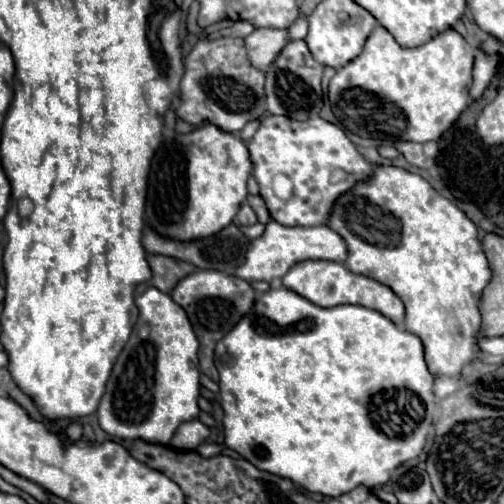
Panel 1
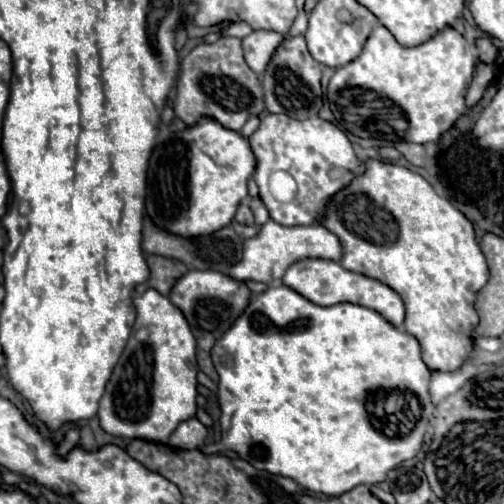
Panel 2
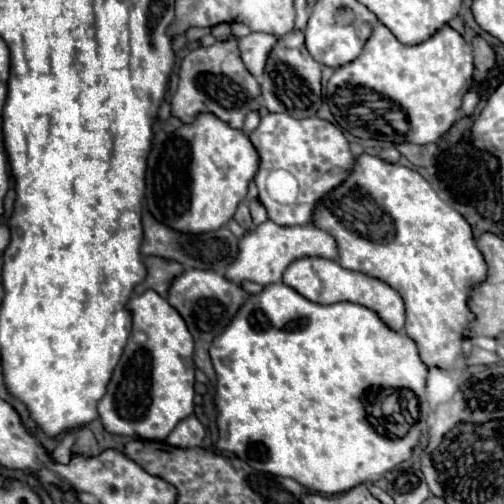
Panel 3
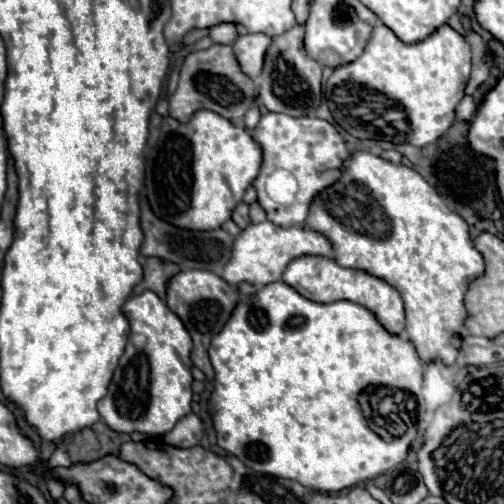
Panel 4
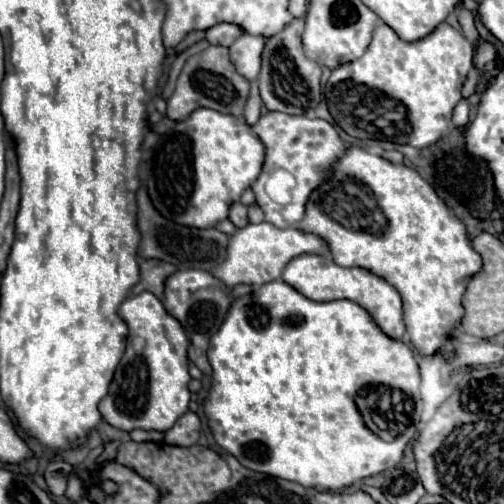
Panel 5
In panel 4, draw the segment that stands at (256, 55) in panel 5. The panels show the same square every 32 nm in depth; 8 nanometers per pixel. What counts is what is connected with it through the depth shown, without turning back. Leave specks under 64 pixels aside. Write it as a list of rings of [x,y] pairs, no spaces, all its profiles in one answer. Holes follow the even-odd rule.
[[[246,34],[238,36],[238,40],[232,44],[236,60],[240,60],[240,68],[244,68],[244,74],[252,76],[252,80],[262,72],[262,60],[270,42],[272,38],[266,34]]]

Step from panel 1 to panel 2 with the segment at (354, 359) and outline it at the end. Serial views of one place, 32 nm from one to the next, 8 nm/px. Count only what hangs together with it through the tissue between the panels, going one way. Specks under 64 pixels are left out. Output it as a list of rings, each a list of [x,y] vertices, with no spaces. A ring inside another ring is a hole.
[[[284,284],[268,286],[262,294],[250,298],[248,306],[236,318],[236,322],[228,328],[228,332],[224,332],[216,340],[216,346],[212,348],[212,360],[214,360],[214,366],[220,376],[220,382],[218,382],[218,402],[220,402],[220,410],[222,410],[220,446],[226,450],[234,450],[242,460],[250,462],[256,470],[266,470],[276,476],[288,476],[310,492],[318,492],[318,494],[326,494],[326,496],[340,496],[358,484],[372,486],[372,484],[382,482],[392,468],[396,468],[404,460],[414,458],[422,446],[426,428],[418,428],[420,416],[416,416],[410,410],[410,400],[414,400],[414,398],[428,400],[430,370],[422,362],[418,340],[414,336],[394,328],[390,322],[386,322],[378,312],[374,312],[370,308],[364,308],[358,304],[348,304],[348,302],[334,304],[334,306],[318,306]]]

